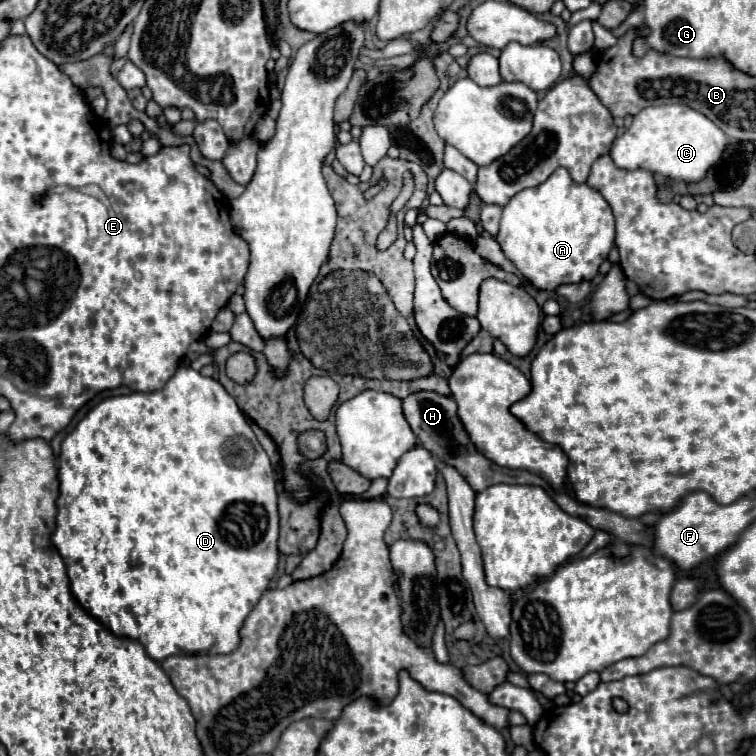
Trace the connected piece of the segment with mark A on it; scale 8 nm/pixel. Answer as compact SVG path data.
M558 168L546 182L536 188L522 190L502 210L500 230L496 234L504 256L540 290L556 290L560 284L576 284L592 280L600 264L614 246L614 216L604 196L588 184L574 184L566 168Z

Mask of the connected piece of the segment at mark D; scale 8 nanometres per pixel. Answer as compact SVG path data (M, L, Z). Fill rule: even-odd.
M180 366L176 374L168 380L162 390L156 392L132 392L126 396L112 396L102 400L94 406L80 424L64 438L62 452L60 452L60 466L58 466L58 500L56 500L56 528L52 532L52 544L64 558L70 588L74 598L80 602L84 610L88 610L94 618L98 618L112 634L126 636L140 640L144 650L150 658L160 662L172 654L230 654L238 648L238 630L244 618L260 600L262 592L268 588L270 580L274 578L276 564L278 564L278 506L276 506L276 478L272 466L268 466L268 456L260 448L246 416L240 412L236 400L216 382L214 378L206 378L192 368ZM222 444L226 456L232 459L235 455L242 455L235 460L237 464L230 465L222 456Z

